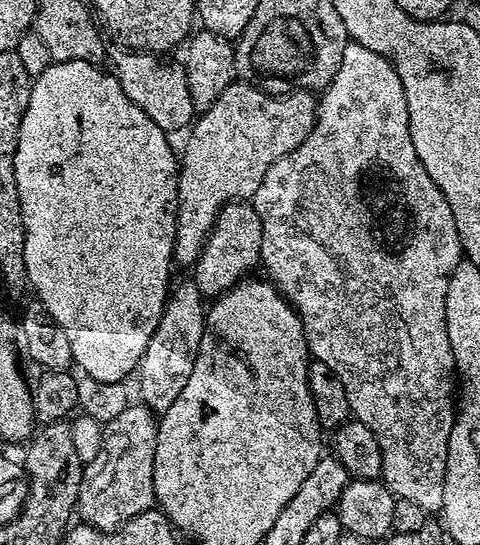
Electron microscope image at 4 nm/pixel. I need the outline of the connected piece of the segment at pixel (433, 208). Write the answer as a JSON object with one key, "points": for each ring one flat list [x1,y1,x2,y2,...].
{"points":[[348,41,334,80,319,95,316,123,310,136,306,136,306,140,302,140,294,152,282,156,282,160,278,160,270,172,266,172,262,184,258,184,258,192,250,201,258,212,258,220,262,220,260,260,263,269,268,269,267,277,272,285,300,315,309,355,315,361,334,368,338,380,342,380,342,388,346,388,346,400,350,400,352,418,366,424,366,428,374,432,382,452,380,478,384,485,397,498,418,504,425,515,432,516,435,510,436,513,443,511,448,441,452,425,456,423,457,399,454,395,458,390,456,361,450,348,450,336,446,332,446,292,454,268,462,261,462,251,458,228,454,224,454,212,450,212,446,196,442,196,438,184,430,180,426,168,422,168,422,160,418,160,418,152,414,152,414,140,410,140,410,112,406,108,406,92,398,72,388,59,378,56,378,52,370,52,370,48,362,48,362,44]]}

